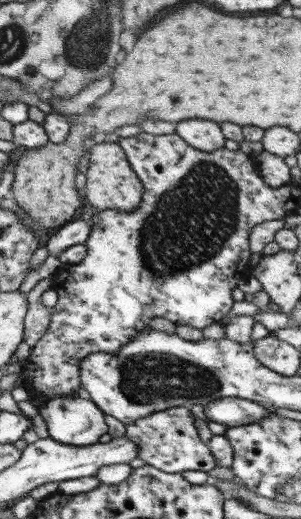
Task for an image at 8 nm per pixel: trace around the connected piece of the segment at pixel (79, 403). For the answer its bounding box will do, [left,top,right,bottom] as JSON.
[38,394,108,446]

